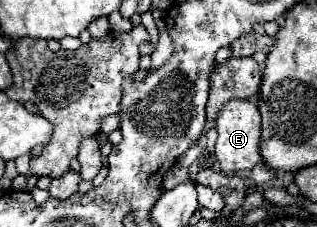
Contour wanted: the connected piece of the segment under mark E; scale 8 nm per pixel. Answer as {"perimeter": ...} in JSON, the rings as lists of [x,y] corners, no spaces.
{"perimeter":[[[230,100],[226,108],[218,114],[216,120],[216,130],[218,130],[218,140],[216,140],[216,160],[220,164],[220,170],[226,174],[242,172],[242,170],[252,170],[256,164],[260,164],[260,134],[262,134],[262,124],[260,124],[260,112],[254,102],[250,100]]]}

